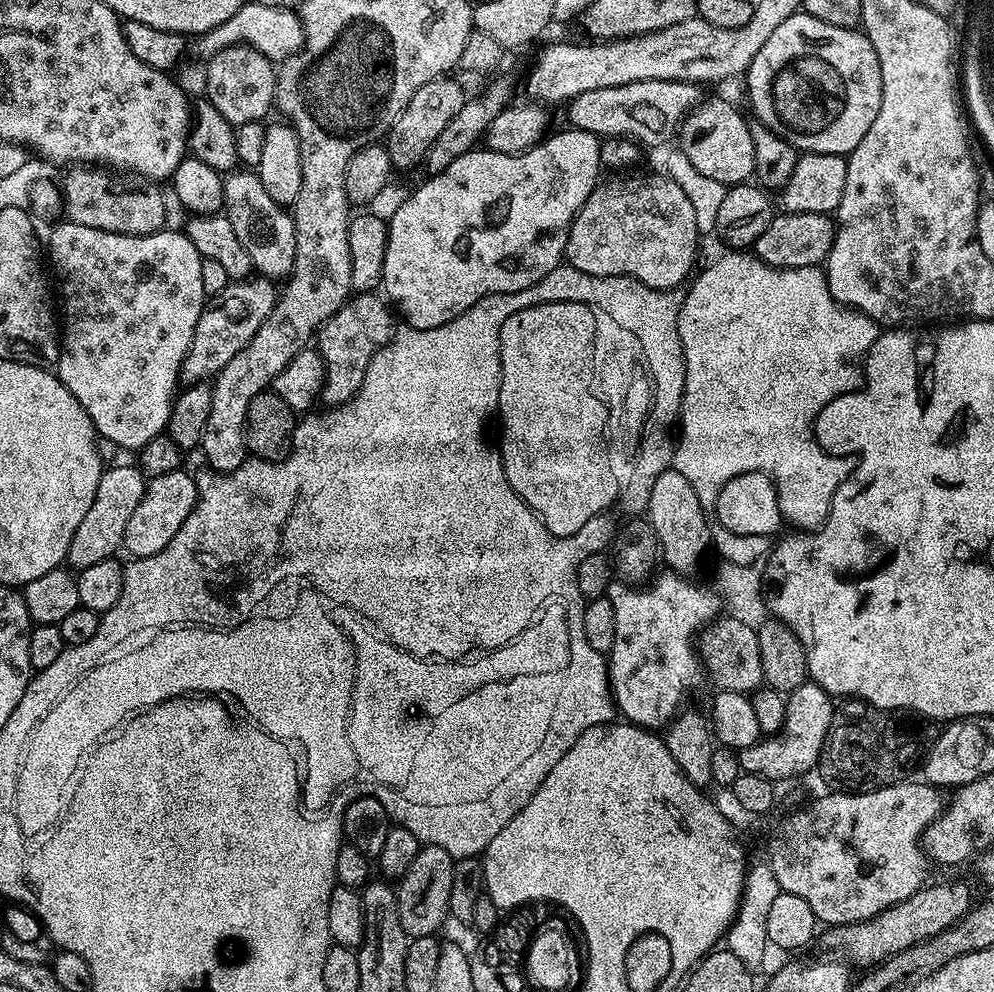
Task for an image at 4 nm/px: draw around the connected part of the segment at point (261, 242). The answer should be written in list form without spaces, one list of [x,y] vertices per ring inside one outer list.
[[[233,170],[224,176],[223,216],[234,226],[238,242],[250,254],[253,269],[273,282],[283,281],[292,274],[292,257],[296,239],[296,224],[285,205],[274,202],[266,194],[259,175],[252,170]]]

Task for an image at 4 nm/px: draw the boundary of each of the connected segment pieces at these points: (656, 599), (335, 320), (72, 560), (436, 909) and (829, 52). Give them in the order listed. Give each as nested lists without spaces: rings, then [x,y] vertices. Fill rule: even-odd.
[[[664,570],[660,574],[653,575],[643,586],[624,586],[626,588],[617,596],[611,597],[614,646],[606,653],[608,686],[612,690],[612,702],[617,713],[627,723],[649,730],[660,730],[671,724],[681,711],[680,703],[687,698],[688,692],[699,686],[700,679],[705,679],[706,672],[694,641],[722,612],[722,601],[715,587],[695,584],[692,578],[676,570]]]
[[[362,292],[349,298],[322,325],[315,337],[314,347],[324,363],[322,400],[326,402],[325,405],[349,404],[356,397],[362,386],[362,378],[366,378],[366,366],[370,366],[374,354],[380,348],[385,348],[393,338],[392,316],[393,309],[379,295]]]
[[[135,463],[116,464],[113,468],[105,467],[100,474],[98,494],[94,502],[90,502],[90,510],[86,510],[86,518],[82,518],[82,526],[74,532],[70,542],[70,550],[66,561],[67,567],[79,570],[86,566],[95,566],[97,562],[111,560],[124,547],[124,535],[134,510],[142,502],[146,487],[146,477]]]
[[[425,844],[421,847],[418,858],[414,858],[410,870],[406,870],[406,874],[400,877],[398,887],[395,889],[396,905],[400,915],[400,925],[408,937],[436,936],[439,928],[444,924],[444,919],[446,921],[449,919],[450,878],[453,863],[454,857],[446,854],[442,846]]]
[[[803,10],[786,18],[786,22],[782,22],[782,26],[778,26],[778,30],[774,30],[774,34],[770,34],[766,46],[762,46],[762,50],[758,50],[758,54],[754,54],[754,62],[750,62],[746,73],[747,80],[748,100],[752,103],[755,119],[804,154],[817,152],[818,154],[847,157],[849,152],[856,149],[858,142],[862,142],[862,138],[866,138],[866,130],[870,130],[870,126],[874,126],[874,118],[878,118],[878,106],[882,106],[882,70],[878,66],[878,54],[863,31],[842,26],[830,26],[830,22],[822,22]]]

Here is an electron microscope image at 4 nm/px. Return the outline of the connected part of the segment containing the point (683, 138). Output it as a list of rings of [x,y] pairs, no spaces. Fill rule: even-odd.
[[[705,99],[703,102],[696,105],[693,108],[692,113],[685,116],[683,124],[678,130],[678,141],[680,140],[679,147],[686,154],[686,158],[690,158],[690,163],[696,167],[699,172],[706,174],[706,178],[714,178],[714,182],[722,182],[726,186],[731,186],[733,184],[742,184],[753,179],[756,167],[754,166],[754,142],[752,141],[752,130],[749,121],[744,121],[744,116],[735,108],[732,104],[727,104],[724,100],[708,100]]]

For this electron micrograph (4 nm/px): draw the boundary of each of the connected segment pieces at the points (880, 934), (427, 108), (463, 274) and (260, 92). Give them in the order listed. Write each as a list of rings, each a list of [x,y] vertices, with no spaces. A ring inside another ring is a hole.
[[[932,884],[920,888],[906,902],[898,902],[890,906],[890,910],[882,910],[874,919],[857,924],[837,924],[829,927],[824,936],[824,944],[828,948],[837,948],[853,965],[868,964],[875,966],[883,964],[892,956],[898,955],[915,944],[926,942],[942,930],[954,926],[963,920],[974,907],[972,892],[964,884]]]
[[[452,78],[426,82],[426,86],[422,86],[422,90],[414,94],[414,98],[410,98],[406,110],[398,114],[398,118],[392,124],[392,129],[388,131],[386,147],[392,159],[393,169],[412,168],[415,164],[417,167],[430,150],[434,138],[438,138],[438,134],[442,134],[450,118],[458,114],[458,110],[462,110],[465,99],[466,93],[452,81]]]
[[[571,126],[565,127],[565,129],[565,132],[554,133],[555,131],[553,131],[551,134],[545,135],[540,143],[526,152],[521,152],[519,156],[487,150],[473,150],[462,154],[458,158],[454,158],[454,162],[450,162],[450,166],[446,166],[444,172],[440,172],[436,176],[428,176],[421,188],[414,189],[397,206],[392,220],[387,221],[388,241],[386,242],[386,262],[382,266],[382,292],[390,301],[391,307],[399,315],[400,312],[404,315],[403,323],[407,327],[430,330],[434,326],[442,326],[446,322],[458,318],[463,312],[470,310],[470,306],[474,306],[474,302],[478,302],[490,294],[526,290],[530,286],[534,286],[534,282],[546,278],[546,274],[550,274],[550,270],[554,270],[565,259],[568,250],[568,231],[572,225],[572,219],[576,217],[578,210],[586,202],[586,198],[590,198],[590,194],[601,179],[600,172],[602,173],[601,137]]]
[[[232,44],[222,49],[207,61],[208,69],[204,72],[204,93],[206,99],[233,126],[263,121],[264,115],[274,108],[276,99],[276,73],[273,61],[267,60],[258,50],[248,44]]]

